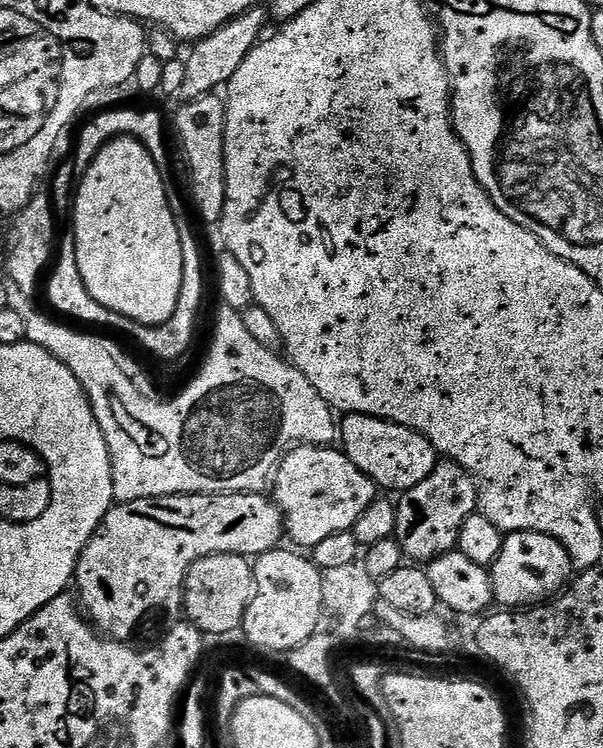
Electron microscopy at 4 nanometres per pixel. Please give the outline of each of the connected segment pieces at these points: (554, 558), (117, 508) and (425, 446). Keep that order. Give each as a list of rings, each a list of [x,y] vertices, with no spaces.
[[[510,532],[490,569],[492,594],[501,609],[524,610],[555,597],[573,572],[567,550],[554,538],[537,532]]]
[[[197,494],[151,496],[125,504],[113,503],[76,563],[74,589],[80,595],[83,615],[101,637],[131,641],[128,628],[148,608],[176,604],[176,600],[184,603],[184,575],[194,562],[218,552],[255,558],[277,547],[286,532],[284,516],[266,497],[264,494]]]
[[[357,412],[345,415],[338,424],[338,440],[344,455],[358,466],[358,470],[365,472],[381,489],[389,488],[395,494],[406,493],[418,486],[438,463],[435,446],[422,433],[377,416]]]

